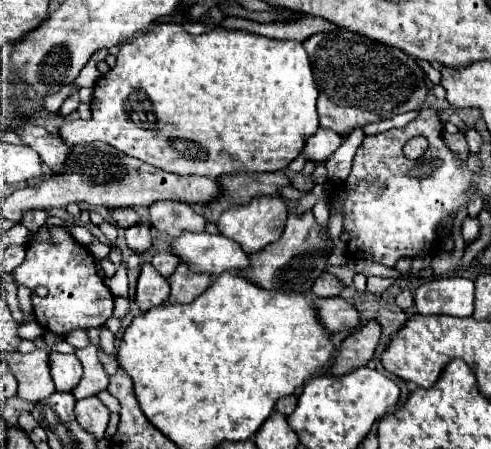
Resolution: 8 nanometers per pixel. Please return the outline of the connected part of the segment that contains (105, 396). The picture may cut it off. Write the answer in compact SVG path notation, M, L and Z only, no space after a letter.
M102 390L102 392L98 394L98 400L100 400L110 412L114 412L114 414L120 412L120 402L118 402L118 398L114 398L108 390Z

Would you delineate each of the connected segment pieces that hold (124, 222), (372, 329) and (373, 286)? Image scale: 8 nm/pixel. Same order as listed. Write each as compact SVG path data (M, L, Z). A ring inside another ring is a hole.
M116 208L116 210L110 210L110 212L112 212L114 222L120 228L130 228L130 226L134 226L134 224L140 222L140 216L136 214L134 208Z
M370 320L360 330L352 332L340 346L338 356L330 366L330 376L348 374L360 366L366 366L374 356L374 348L380 340L380 324Z
M368 276L368 292L372 294L382 294L386 288L394 284L392 278L378 278L378 276Z

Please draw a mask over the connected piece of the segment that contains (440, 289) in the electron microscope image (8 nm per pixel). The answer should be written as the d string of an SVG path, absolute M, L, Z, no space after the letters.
M460 276L438 278L416 288L414 304L420 314L448 314L472 316L474 310L474 282Z

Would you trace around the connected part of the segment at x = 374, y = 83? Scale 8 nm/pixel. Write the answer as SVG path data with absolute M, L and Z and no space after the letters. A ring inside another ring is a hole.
M350 30L314 34L304 42L318 88L320 126L346 138L354 128L418 110L428 94L426 72L398 48L374 42Z

